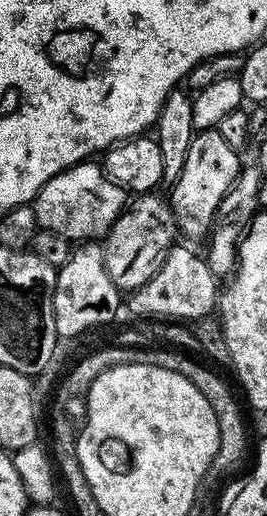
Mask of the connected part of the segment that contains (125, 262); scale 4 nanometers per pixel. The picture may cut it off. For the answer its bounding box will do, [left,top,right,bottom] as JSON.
[104,194,180,293]

